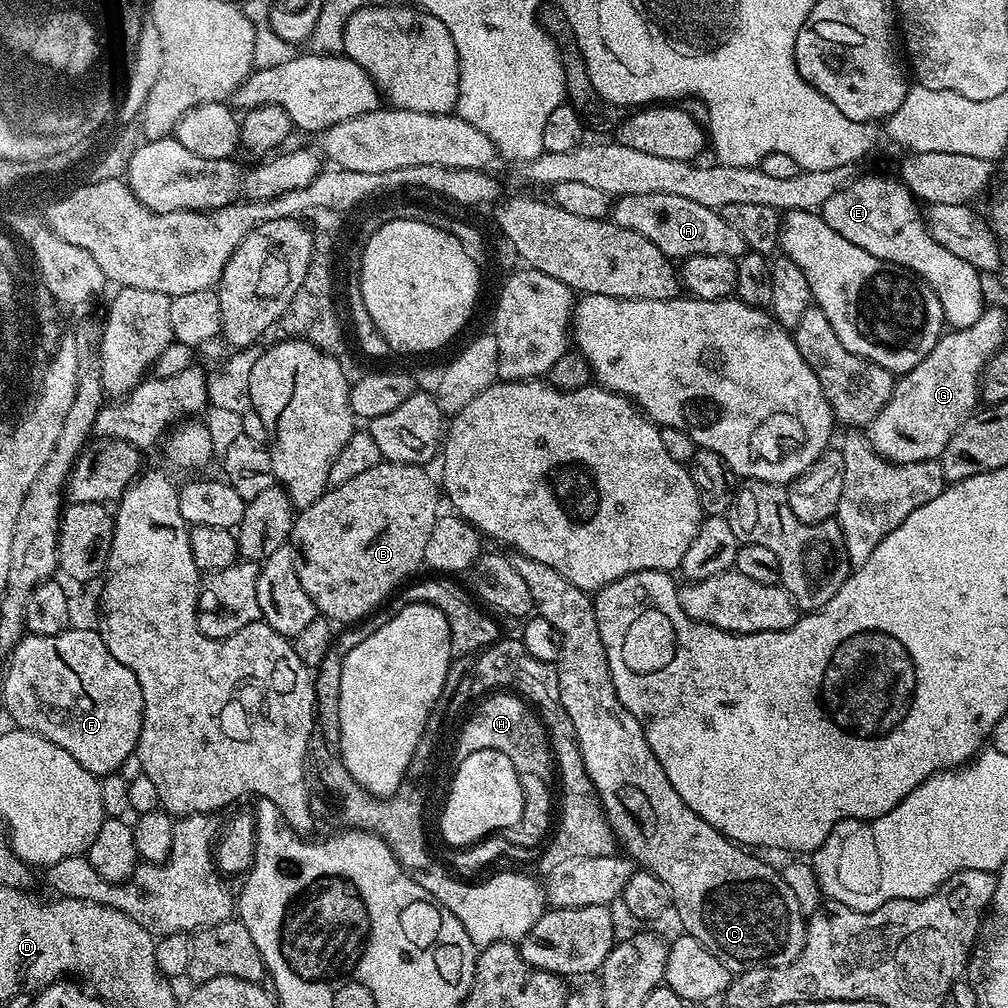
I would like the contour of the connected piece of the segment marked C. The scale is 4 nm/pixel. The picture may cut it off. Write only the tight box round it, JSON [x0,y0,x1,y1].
[511,554,808,968]

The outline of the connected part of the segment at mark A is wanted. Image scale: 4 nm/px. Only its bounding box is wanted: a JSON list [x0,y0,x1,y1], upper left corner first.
[610,193,746,258]

